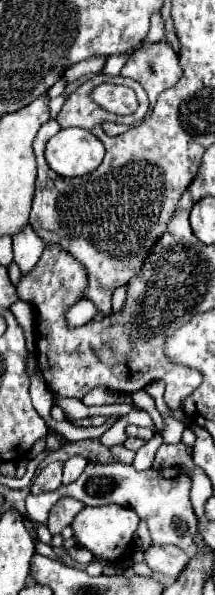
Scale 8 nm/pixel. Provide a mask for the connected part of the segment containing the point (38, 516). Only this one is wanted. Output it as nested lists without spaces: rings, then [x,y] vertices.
[[[90,465],[84,469],[84,473],[78,477],[78,481],[58,487],[54,493],[42,493],[42,495],[28,495],[26,509],[28,517],[40,525],[48,523],[48,517],[54,503],[64,497],[72,495],[84,505],[110,505],[118,503],[122,507],[130,507],[138,513],[142,521],[146,521],[152,543],[154,545],[176,545],[182,551],[188,551],[194,543],[194,531],[198,531],[198,519],[188,499],[190,493],[190,477],[188,471],[182,467],[168,467],[160,471],[136,471],[134,467],[118,467],[118,465],[104,465],[96,467]]]

